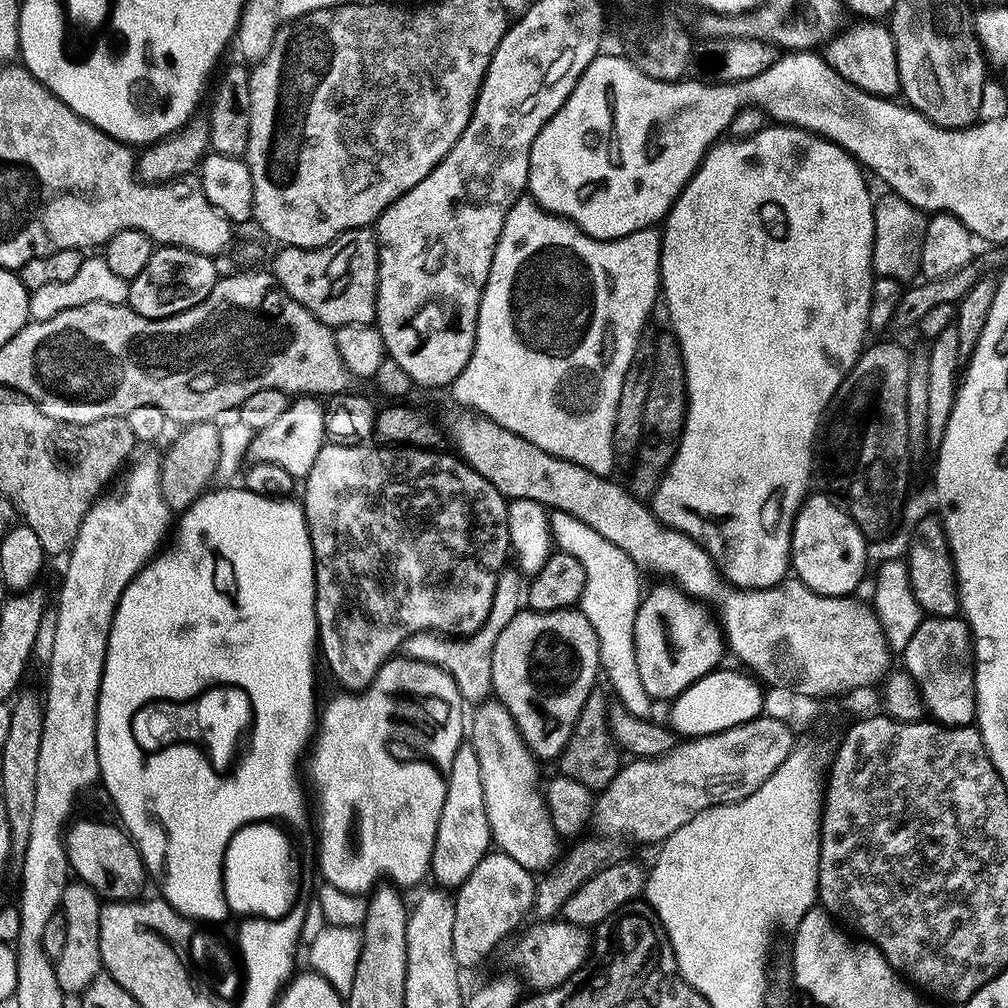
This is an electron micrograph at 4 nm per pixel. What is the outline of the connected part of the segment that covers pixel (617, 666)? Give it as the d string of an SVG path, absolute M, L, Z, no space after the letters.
M553 509L549 515L553 543L563 552L573 554L586 569L586 586L578 605L586 614L600 643L600 666L612 683L615 699L622 701L632 716L647 717L654 707L651 696L644 693L642 678L638 678L638 662L634 654L634 618L642 599L641 573L636 564L618 546L602 538L596 530L566 511Z

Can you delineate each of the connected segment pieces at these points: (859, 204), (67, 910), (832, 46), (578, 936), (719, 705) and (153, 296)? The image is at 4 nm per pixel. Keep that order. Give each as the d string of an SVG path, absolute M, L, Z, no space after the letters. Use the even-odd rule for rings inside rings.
M773 123L766 126L760 132L747 138L724 138L709 148L693 176L688 180L688 185L682 191L678 199L672 203L672 209L668 211L666 219L662 224L662 239L660 241L660 282L662 285L662 300L668 303L668 320L672 323L670 332L675 336L682 354L685 372L685 390L688 393L688 408L684 411L684 431L678 437L676 453L672 455L672 461L668 463L668 469L664 471L660 485L656 487L656 493L652 495L650 507L656 513L658 519L668 528L676 528L679 532L686 533L691 540L696 540L712 556L712 561L723 574L729 584L737 588L769 588L779 584L790 572L790 561L792 559L792 523L796 521L796 514L800 511L800 505L804 503L809 495L808 479L814 476L814 445L818 439L818 429L822 423L822 417L828 411L828 405L839 390L840 384L848 377L848 371L854 367L859 360L861 352L866 347L864 335L870 330L870 317L874 312L874 265L872 263L872 251L876 241L876 219L874 218L874 196L868 193L868 184L864 181L865 173L855 156L851 156L840 145L832 140L808 132L805 128L793 128L791 124Z
M70 882L64 887L60 908L66 922L66 942L62 946L62 954L54 957L54 967L58 986L62 986L66 994L85 992L102 970L102 950L98 938L101 907L101 897L88 884Z
M880 22L856 23L860 24L850 25L851 23L849 23L843 30L837 32L827 44L823 45L824 60L839 76L849 80L863 92L868 92L871 96L895 97L900 92L900 82L895 42L889 27Z
M553 918L533 925L526 932L519 933L520 941L516 944L512 960L520 971L519 979L525 985L528 983L533 993L551 992L565 984L570 974L574 974L587 962L592 950L592 936L585 925L571 924L563 918Z
M724 671L707 672L705 676L695 680L686 691L681 692L675 700L671 701L670 727L677 737L709 736L738 726L742 722L750 722L755 716L761 715L763 708L760 707L764 704L764 696L760 693L761 685L743 671L740 671L741 673Z
M161 244L153 247L150 262L146 262L142 274L138 274L128 285L127 307L142 318L161 320L198 306L214 290L218 279L217 261L206 254L198 254L189 248Z

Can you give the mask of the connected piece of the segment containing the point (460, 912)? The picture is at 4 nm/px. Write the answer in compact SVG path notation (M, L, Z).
M499 850L489 851L470 870L470 878L454 892L454 958L461 969L468 970L482 963L512 931L515 933L521 927L524 915L527 917L532 911L536 881L533 873Z

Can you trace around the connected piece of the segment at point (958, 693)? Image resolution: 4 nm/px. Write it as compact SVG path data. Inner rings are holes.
M959 615L928 616L918 626L918 630L914 630L914 638L910 638L910 642L906 642L902 660L904 660L902 668L916 679L917 686L924 698L927 715L935 723L944 724L948 728L967 728L975 721L976 653L967 620Z

